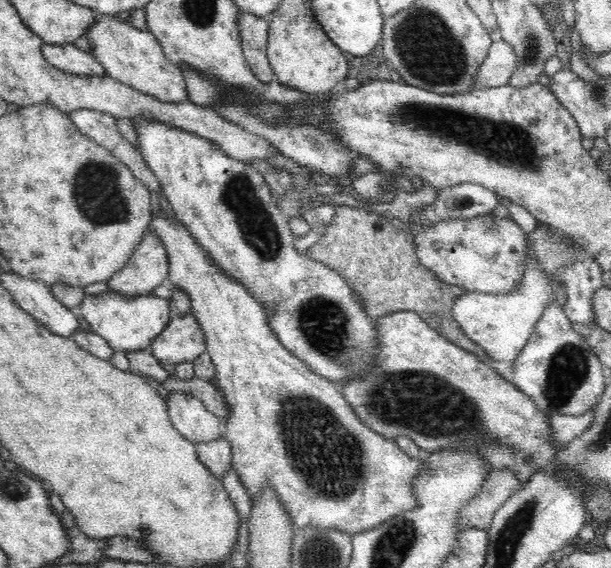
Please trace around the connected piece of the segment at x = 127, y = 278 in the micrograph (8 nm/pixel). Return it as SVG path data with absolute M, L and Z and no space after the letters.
M147 232L126 265L107 284L109 289L126 297L138 297L153 294L166 277L169 277L169 259L165 245L156 234Z

